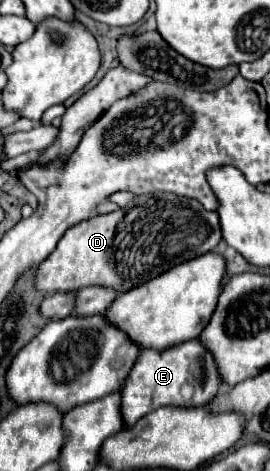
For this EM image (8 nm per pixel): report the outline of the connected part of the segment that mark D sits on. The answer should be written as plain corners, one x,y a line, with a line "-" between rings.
167,192
143,194
117,212
99,214
71,226
55,252
39,264
35,288
39,292
77,292
85,286
103,286
127,292
181,262
211,252
221,238
219,214
207,212
197,200

